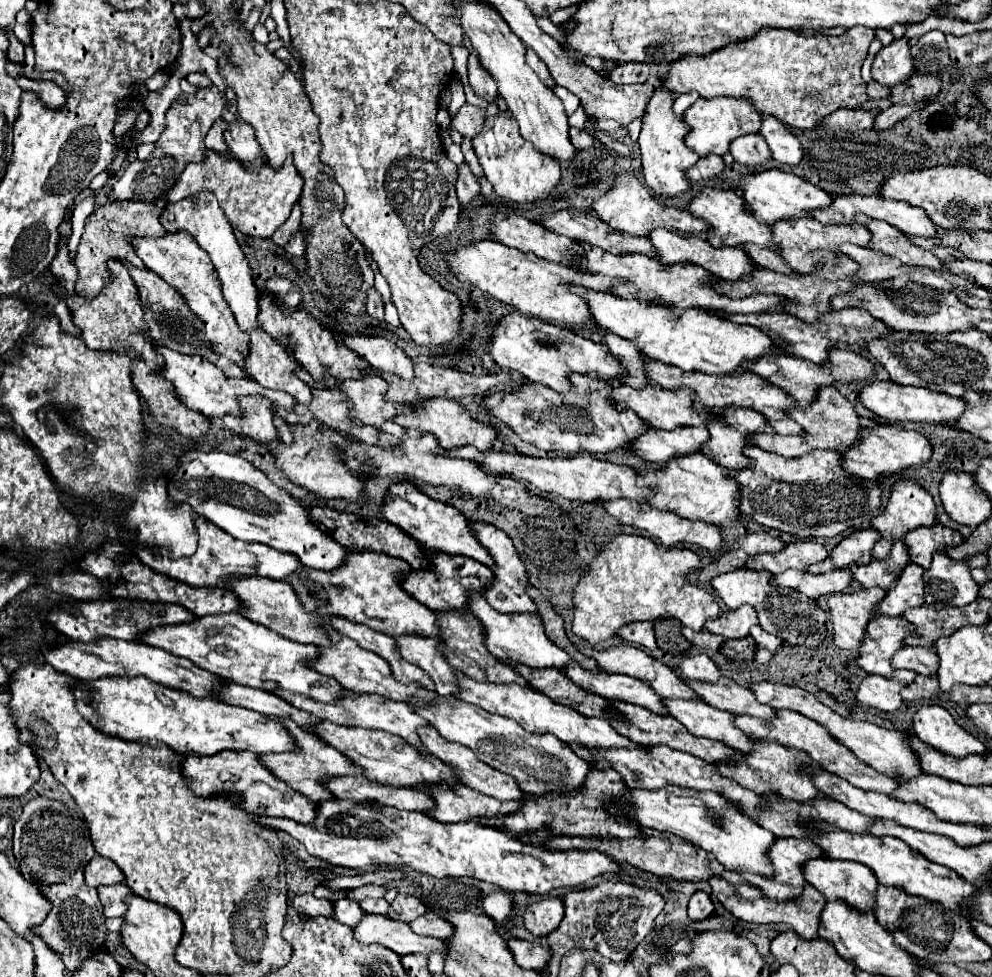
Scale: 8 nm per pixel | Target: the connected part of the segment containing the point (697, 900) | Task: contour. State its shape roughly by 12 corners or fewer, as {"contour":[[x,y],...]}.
{"contour":[[703,891],[689,899],[687,913],[693,921],[703,921],[713,913],[713,903]]}

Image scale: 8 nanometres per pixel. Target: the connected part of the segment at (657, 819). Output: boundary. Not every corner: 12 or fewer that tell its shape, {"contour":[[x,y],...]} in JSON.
{"contour":[[625,789],[607,813],[773,877],[775,835],[713,791]]}

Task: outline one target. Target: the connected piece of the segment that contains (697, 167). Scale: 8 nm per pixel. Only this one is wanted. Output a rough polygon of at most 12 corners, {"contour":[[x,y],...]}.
{"contour":[[719,155],[701,157],[685,175],[707,181],[725,169]]}

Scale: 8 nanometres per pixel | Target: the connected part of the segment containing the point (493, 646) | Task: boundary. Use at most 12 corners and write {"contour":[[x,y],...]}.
{"contour":[[481,593],[467,609],[497,659],[533,669],[573,661],[533,613],[497,613]]}

